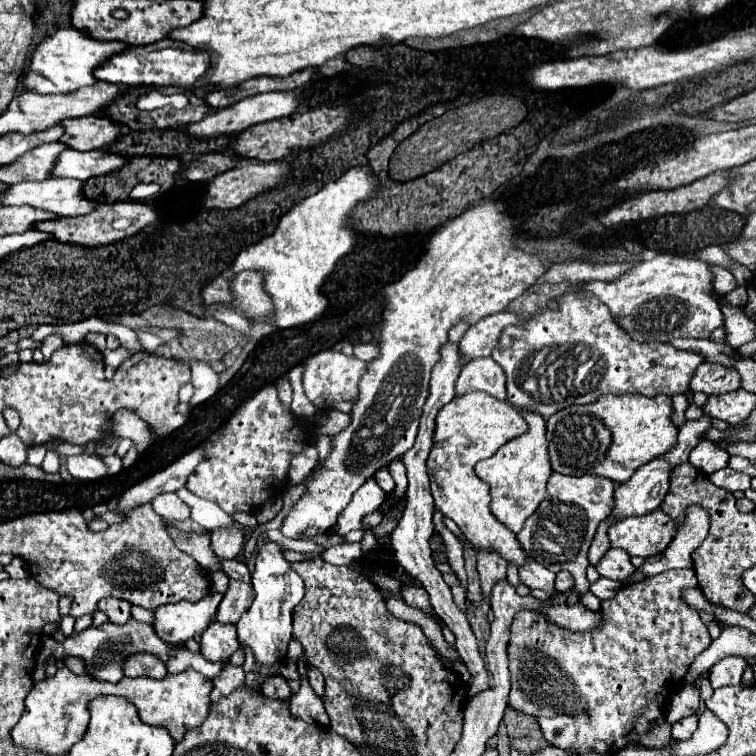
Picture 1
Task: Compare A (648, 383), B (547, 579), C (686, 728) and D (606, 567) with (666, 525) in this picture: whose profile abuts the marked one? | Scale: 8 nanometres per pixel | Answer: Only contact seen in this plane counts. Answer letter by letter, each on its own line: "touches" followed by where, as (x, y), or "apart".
A: apart
B: apart
C: apart
D: touches (623, 550)

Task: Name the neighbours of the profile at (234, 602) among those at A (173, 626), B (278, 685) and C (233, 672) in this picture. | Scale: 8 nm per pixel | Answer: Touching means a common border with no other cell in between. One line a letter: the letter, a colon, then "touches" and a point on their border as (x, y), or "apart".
A: touches (216, 608)
B: apart
C: apart

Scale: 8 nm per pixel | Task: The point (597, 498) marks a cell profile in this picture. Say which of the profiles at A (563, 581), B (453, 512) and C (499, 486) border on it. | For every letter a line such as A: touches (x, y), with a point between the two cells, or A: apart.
A: touches (570, 573)
B: touches (520, 544)
C: touches (539, 503)

